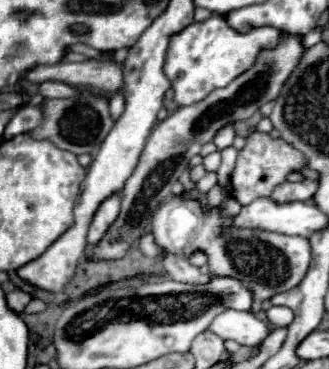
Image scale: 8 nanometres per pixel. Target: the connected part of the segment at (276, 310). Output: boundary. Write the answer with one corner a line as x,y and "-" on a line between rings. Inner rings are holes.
273,306
267,310
267,318
275,326
289,326
289,322
293,322
293,310
289,310
285,306

